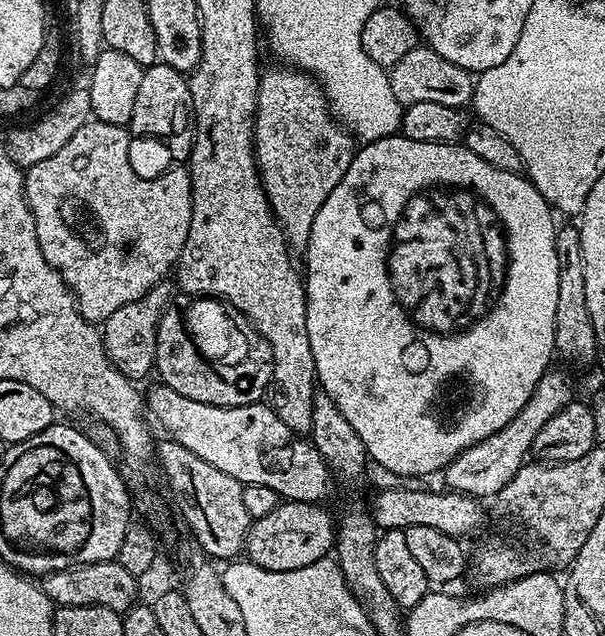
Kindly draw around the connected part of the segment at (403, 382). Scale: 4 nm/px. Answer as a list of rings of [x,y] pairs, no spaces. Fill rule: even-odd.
[[[396,134],[364,143],[356,151],[355,157],[351,159],[349,170],[345,170],[341,182],[337,182],[337,186],[333,186],[329,198],[325,198],[321,210],[317,210],[317,218],[313,218],[313,230],[309,234],[305,253],[305,259],[307,259],[307,272],[305,268],[307,333],[309,334],[309,346],[313,350],[315,378],[318,387],[326,396],[333,398],[337,410],[341,410],[341,414],[345,414],[349,426],[353,426],[353,430],[357,430],[357,438],[361,438],[368,457],[374,463],[376,460],[385,471],[392,472],[395,476],[427,476],[430,472],[442,473],[449,461],[457,458],[469,446],[473,446],[477,442],[489,438],[497,430],[501,430],[527,405],[537,382],[552,367],[551,355],[554,357],[557,352],[555,319],[557,318],[557,270],[559,267],[557,266],[557,246],[555,245],[557,223],[555,224],[554,218],[556,219],[551,205],[547,203],[547,199],[538,192],[526,175],[497,170],[497,166],[489,166],[489,162],[477,158],[477,154],[473,154],[468,148],[463,147],[462,143],[438,144],[435,140],[433,142],[417,142],[413,138],[405,138],[401,134]]]

